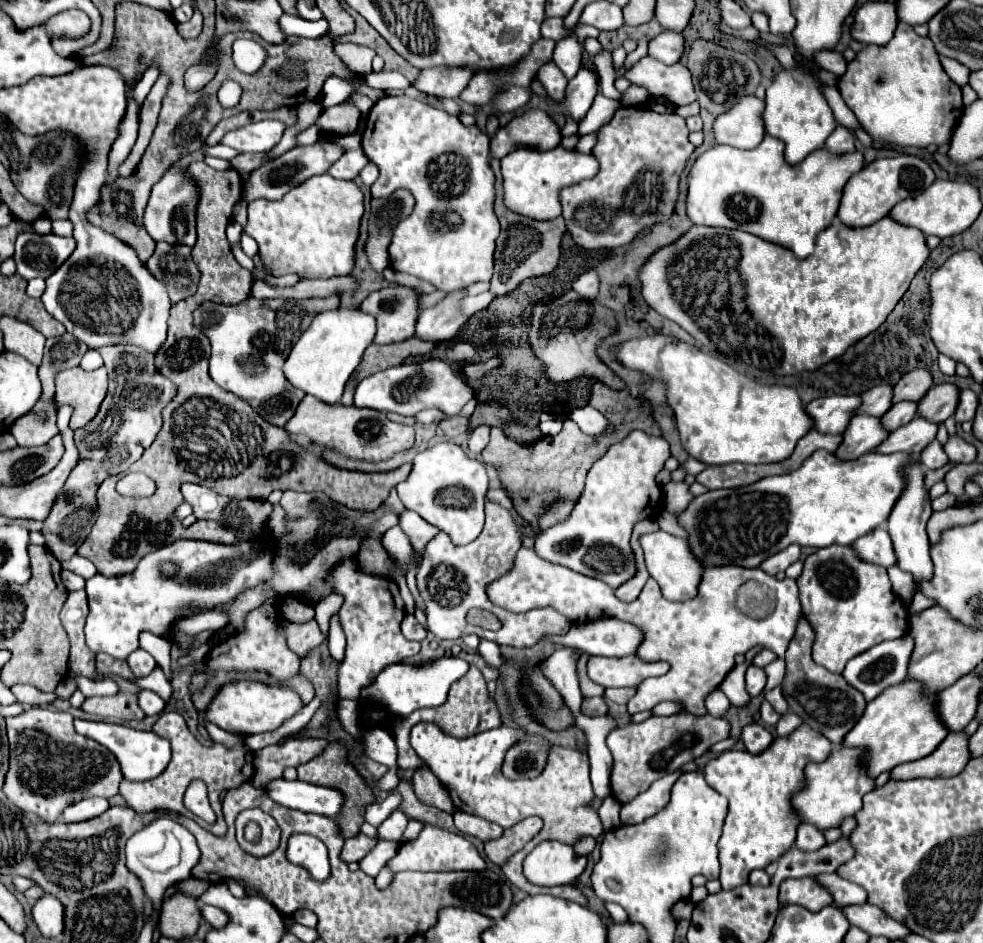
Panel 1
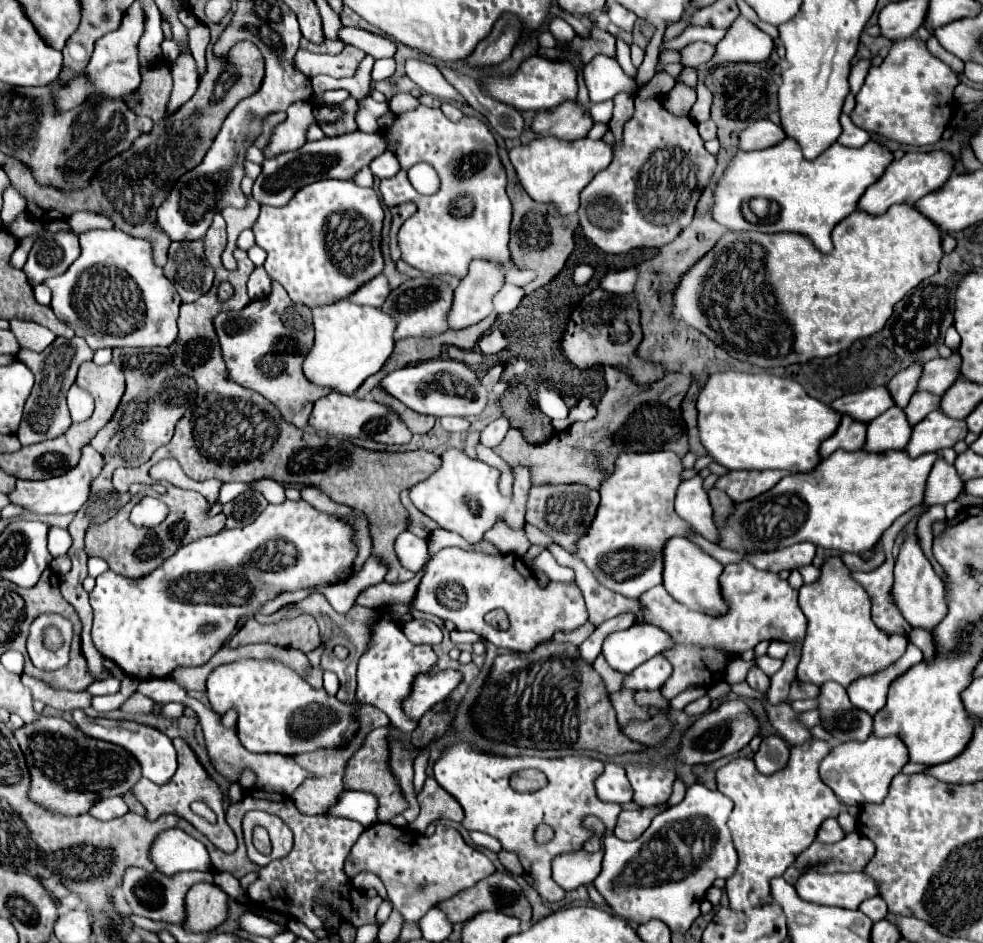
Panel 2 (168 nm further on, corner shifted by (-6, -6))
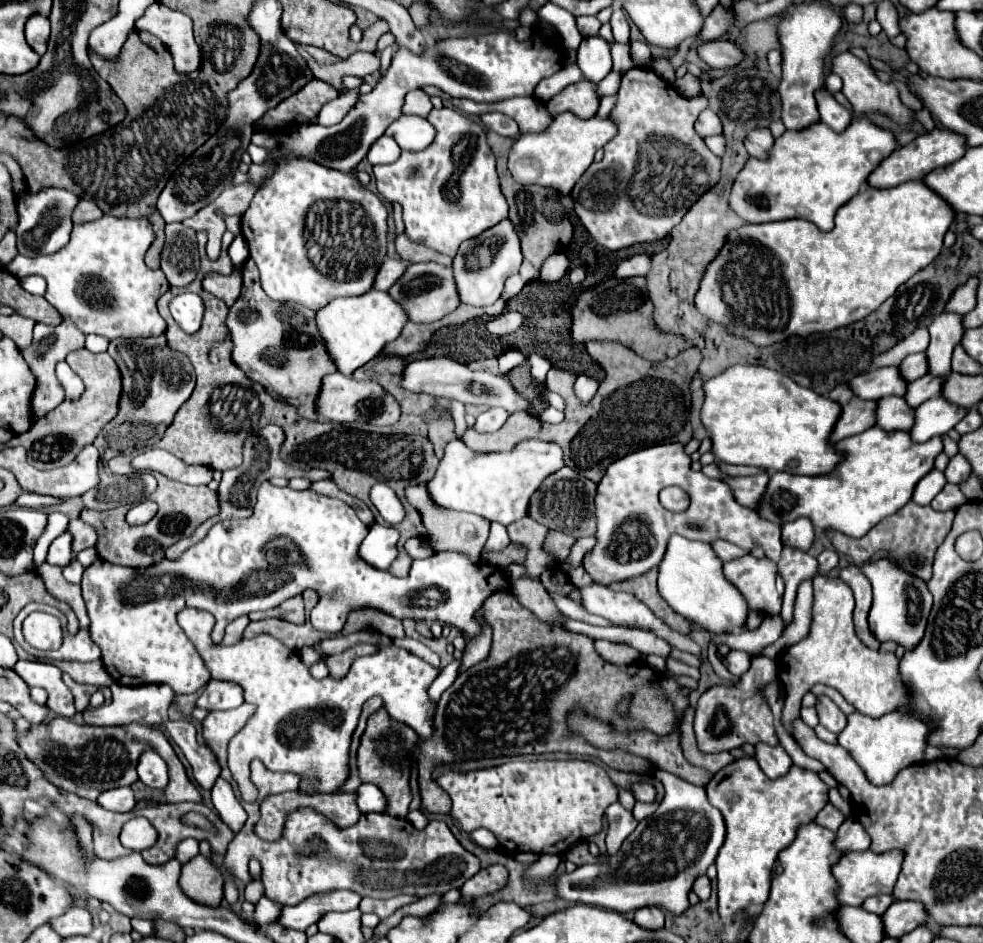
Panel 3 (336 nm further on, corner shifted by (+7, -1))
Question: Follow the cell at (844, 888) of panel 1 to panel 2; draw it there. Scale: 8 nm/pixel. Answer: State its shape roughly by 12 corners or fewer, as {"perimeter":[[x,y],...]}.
{"perimeter":[[880,896],[860,904],[874,922],[884,920],[888,906]]}

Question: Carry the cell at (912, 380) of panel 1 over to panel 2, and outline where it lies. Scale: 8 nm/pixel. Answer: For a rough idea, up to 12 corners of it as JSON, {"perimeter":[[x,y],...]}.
{"perimeter":[[958,350],[924,364],[918,390],[942,396],[960,376]]}

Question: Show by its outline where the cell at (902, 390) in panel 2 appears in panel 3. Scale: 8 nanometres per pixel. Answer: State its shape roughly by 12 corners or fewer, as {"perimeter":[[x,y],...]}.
{"perimeter":[[925,353],[907,355],[899,363],[901,377],[911,383],[927,373]]}

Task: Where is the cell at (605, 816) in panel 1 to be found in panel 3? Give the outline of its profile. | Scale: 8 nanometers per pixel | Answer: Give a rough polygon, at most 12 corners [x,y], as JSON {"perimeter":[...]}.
{"perimeter":[[659,801],[635,803],[633,813],[641,819],[649,817]]}

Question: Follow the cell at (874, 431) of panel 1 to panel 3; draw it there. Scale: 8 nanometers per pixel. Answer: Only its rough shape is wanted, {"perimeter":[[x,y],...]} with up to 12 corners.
{"perimeter":[[903,397],[877,401],[875,425],[909,431],[913,409]]}

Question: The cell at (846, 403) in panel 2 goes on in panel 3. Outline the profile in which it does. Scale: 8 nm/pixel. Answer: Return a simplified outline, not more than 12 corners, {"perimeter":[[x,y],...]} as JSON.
{"perimeter":[[881,367],[849,381],[865,401],[903,397],[897,367]]}

